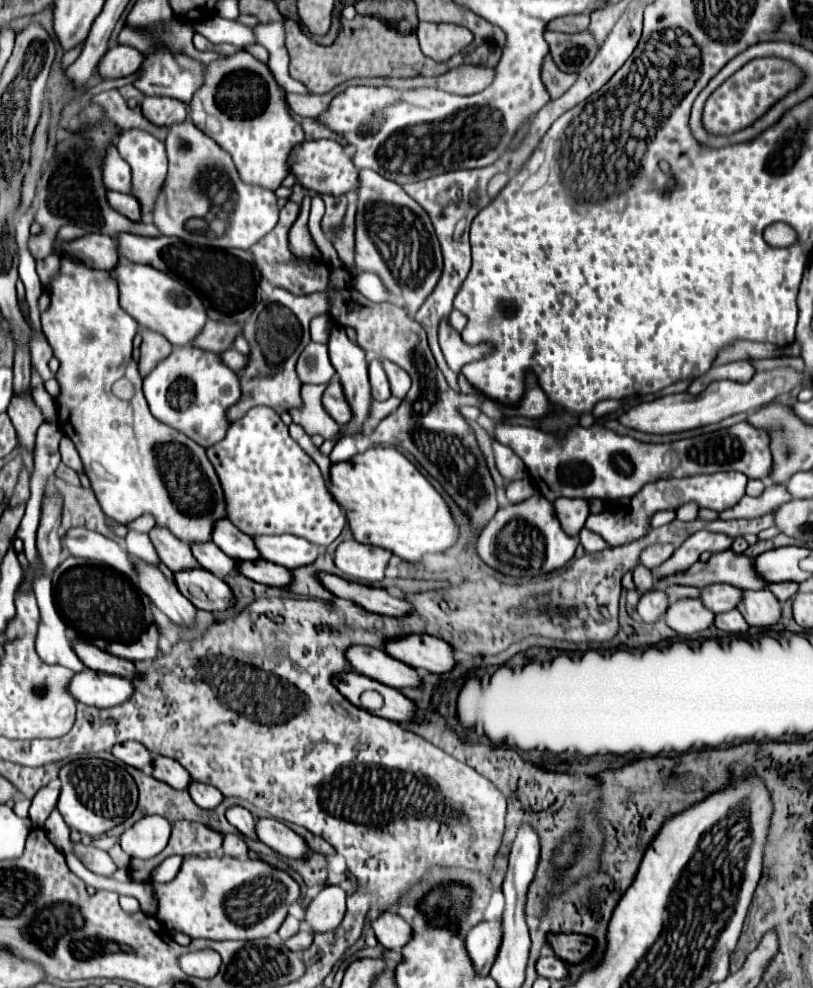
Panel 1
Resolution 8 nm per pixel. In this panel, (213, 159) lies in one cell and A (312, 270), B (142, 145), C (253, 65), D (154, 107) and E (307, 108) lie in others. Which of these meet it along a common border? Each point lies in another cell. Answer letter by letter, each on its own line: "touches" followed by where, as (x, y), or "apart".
A: touches (262, 236)
B: touches (163, 183)
C: touches (230, 157)
D: touches (177, 123)
E: apart

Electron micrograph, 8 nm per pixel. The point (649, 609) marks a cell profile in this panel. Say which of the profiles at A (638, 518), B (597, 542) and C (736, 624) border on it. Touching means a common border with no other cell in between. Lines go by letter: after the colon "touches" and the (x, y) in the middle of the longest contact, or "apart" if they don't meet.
A: apart
B: apart
C: apart

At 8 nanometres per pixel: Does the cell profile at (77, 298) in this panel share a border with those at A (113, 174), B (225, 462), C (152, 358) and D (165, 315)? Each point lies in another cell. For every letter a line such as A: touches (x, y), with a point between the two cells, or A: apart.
A: apart
B: touches (218, 481)
C: touches (138, 371)
D: touches (118, 299)

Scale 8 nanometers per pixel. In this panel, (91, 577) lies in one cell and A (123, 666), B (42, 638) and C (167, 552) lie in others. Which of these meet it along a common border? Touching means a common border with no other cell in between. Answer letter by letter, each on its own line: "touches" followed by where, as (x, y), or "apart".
A: touches (104, 650)
B: touches (56, 607)
C: apart

